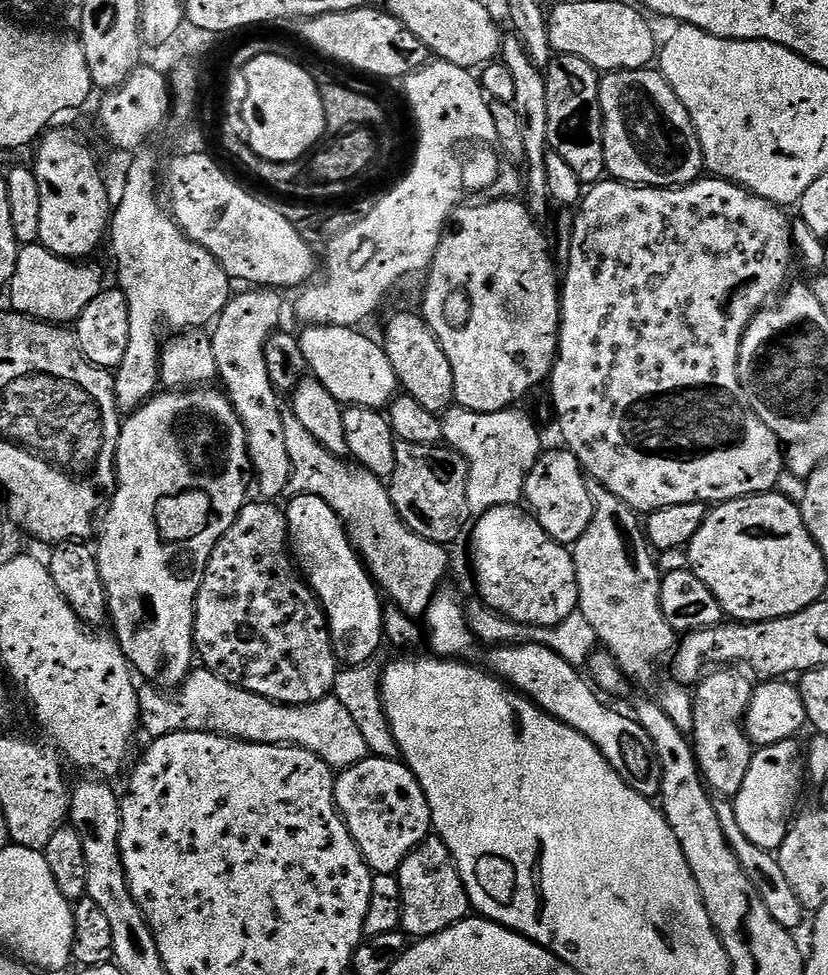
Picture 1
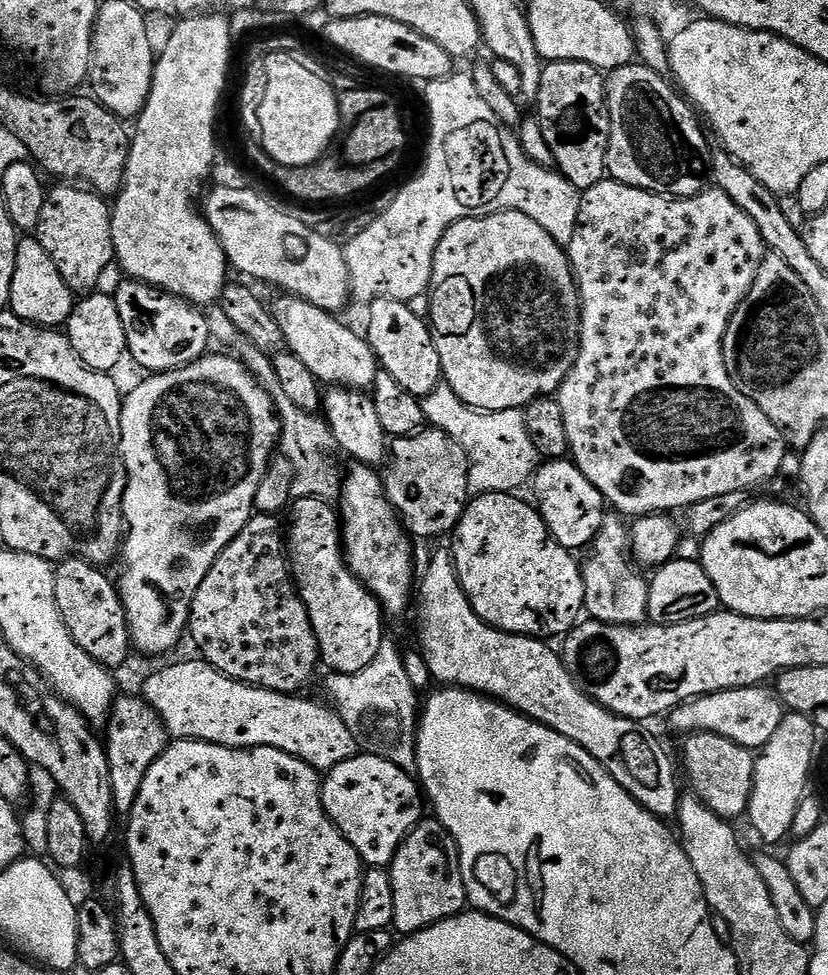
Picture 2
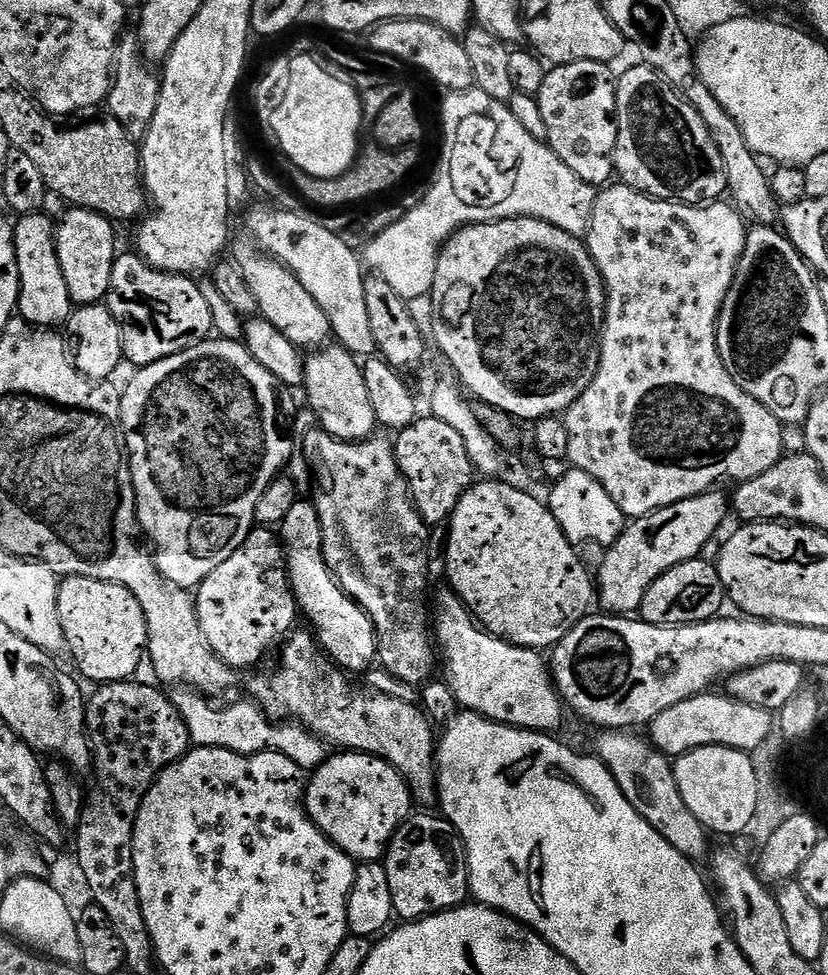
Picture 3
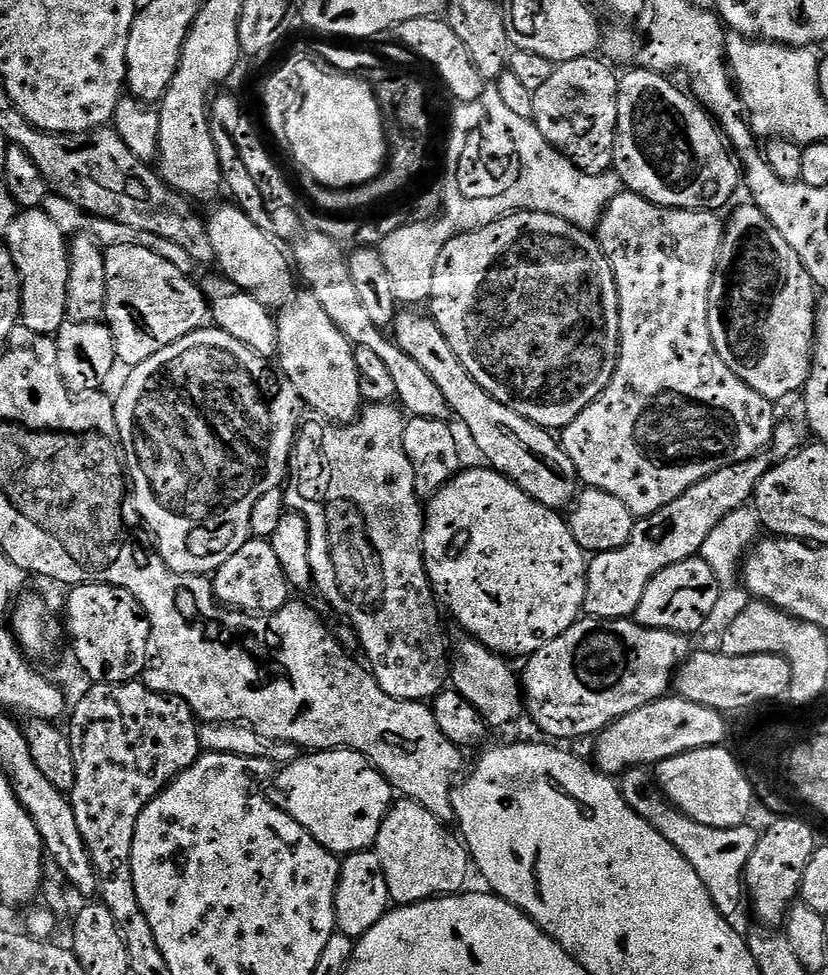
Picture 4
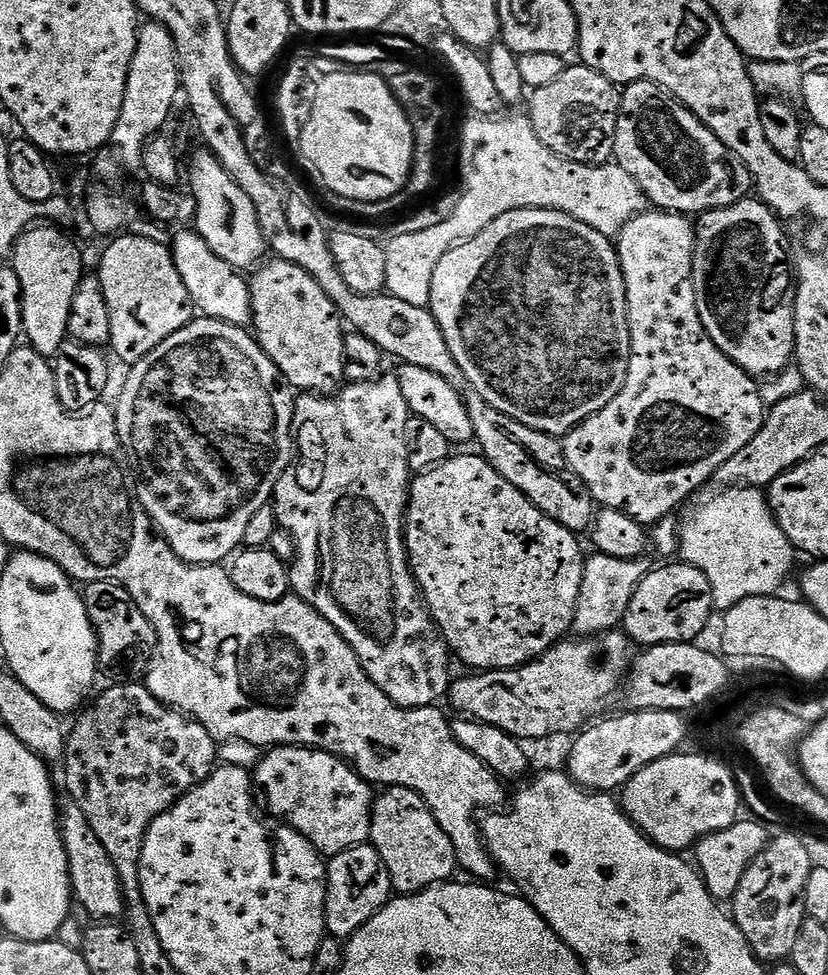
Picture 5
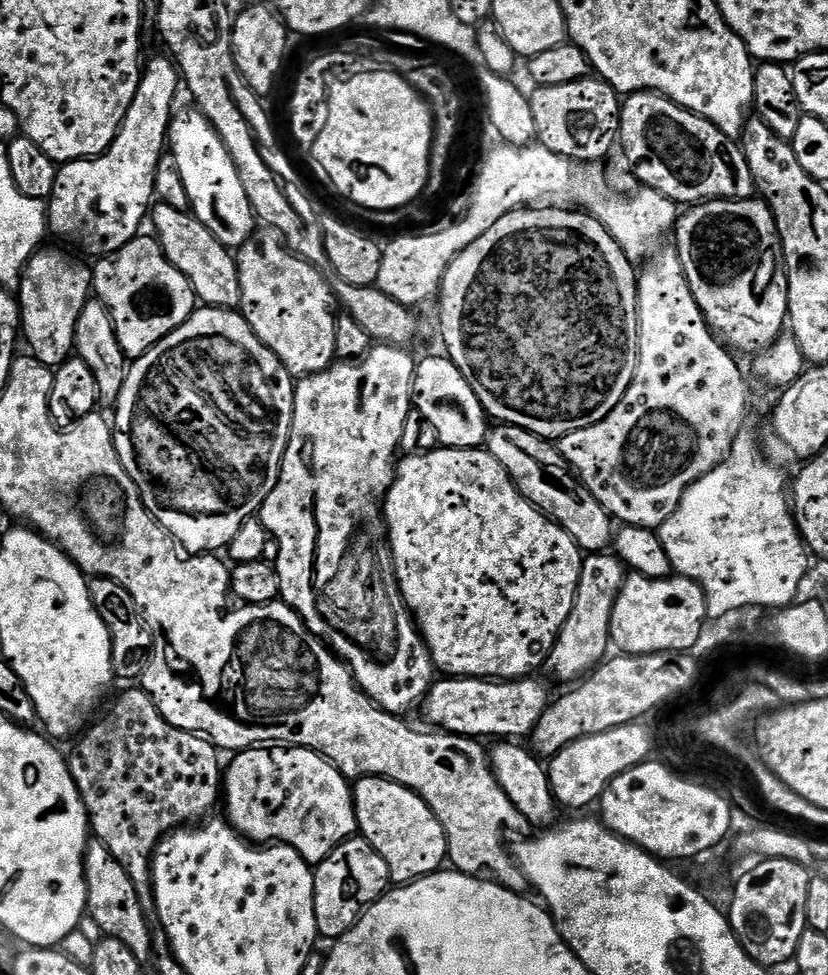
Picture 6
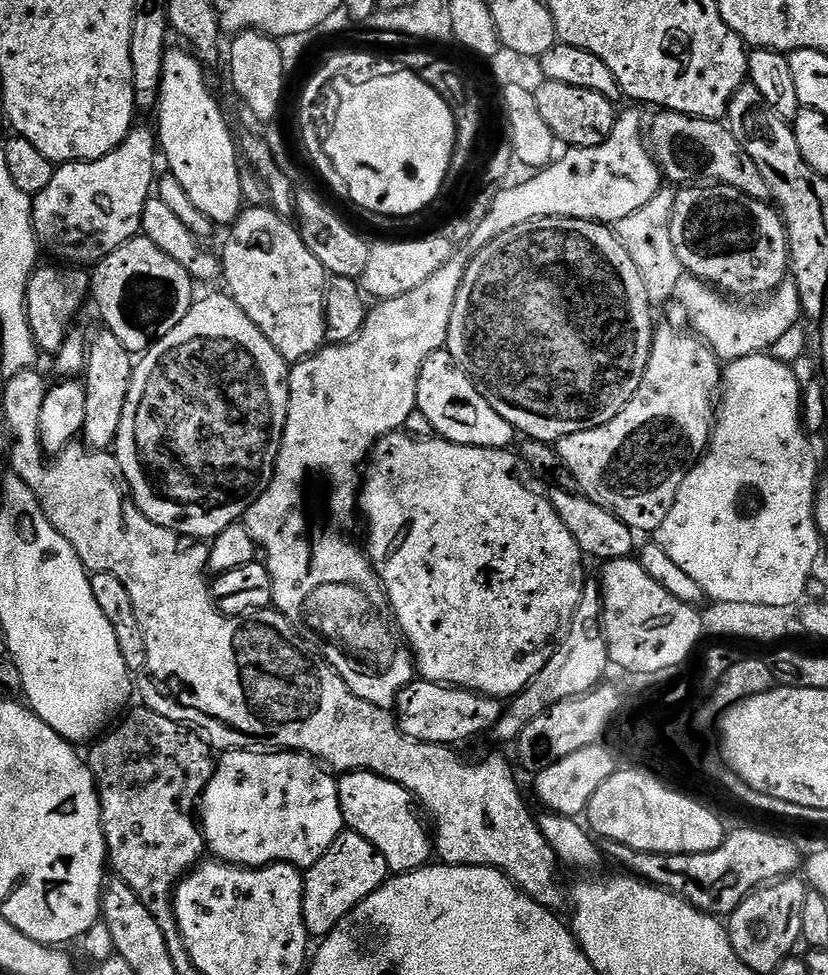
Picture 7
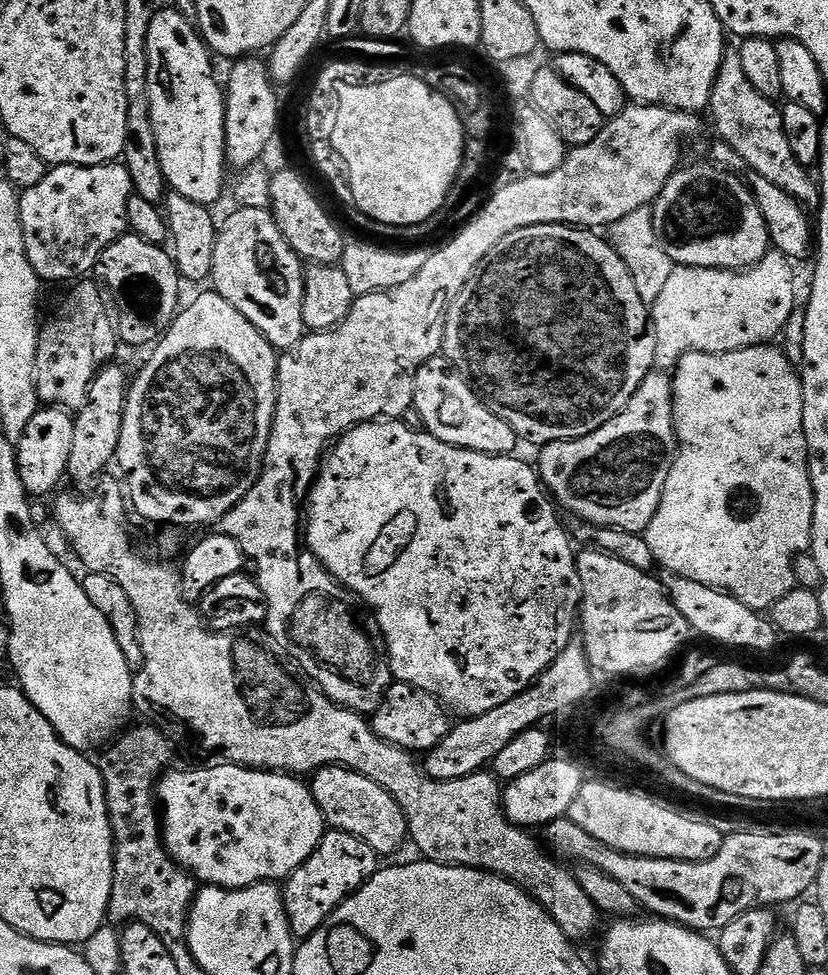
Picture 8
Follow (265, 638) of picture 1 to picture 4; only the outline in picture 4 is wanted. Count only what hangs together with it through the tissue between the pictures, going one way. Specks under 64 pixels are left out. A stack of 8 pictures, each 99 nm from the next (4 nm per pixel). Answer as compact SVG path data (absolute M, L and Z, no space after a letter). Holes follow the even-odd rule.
M249 538L231 558L226 558L222 566L211 577L212 592L223 607L238 612L267 614L276 612L283 604L289 603L290 589L286 574L274 555L271 539Z

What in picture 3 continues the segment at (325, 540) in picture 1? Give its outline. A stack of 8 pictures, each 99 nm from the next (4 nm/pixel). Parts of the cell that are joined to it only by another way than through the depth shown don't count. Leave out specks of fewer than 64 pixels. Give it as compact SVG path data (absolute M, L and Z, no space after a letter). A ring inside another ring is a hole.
M297 499L278 526L278 539L284 550L284 561L288 567L288 581L296 599L297 609L309 620L325 656L345 673L367 673L373 667L376 655L376 631L372 619L340 589L339 582L332 577L324 561L322 528L315 503Z

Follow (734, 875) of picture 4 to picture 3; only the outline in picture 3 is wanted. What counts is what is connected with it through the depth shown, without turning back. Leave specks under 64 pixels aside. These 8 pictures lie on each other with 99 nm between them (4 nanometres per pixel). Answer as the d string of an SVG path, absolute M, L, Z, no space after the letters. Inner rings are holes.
M604 730L599 733L596 740L595 755L604 765L612 771L614 782L626 794L626 802L678 850L686 859L693 862L700 862L700 859L707 857L710 852L708 839L710 833L707 828L701 826L698 818L690 814L686 802L682 802L682 794L678 794L676 779L672 774L673 761L664 753L656 749L651 739L639 736L636 730Z

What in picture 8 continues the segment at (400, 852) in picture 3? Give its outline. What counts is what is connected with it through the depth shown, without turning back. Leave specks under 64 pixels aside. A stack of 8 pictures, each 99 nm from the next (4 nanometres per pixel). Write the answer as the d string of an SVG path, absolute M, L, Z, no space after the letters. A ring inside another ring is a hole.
M329 766L315 769L310 787L333 829L362 838L381 856L396 852L410 836L408 813L379 781L352 768Z

